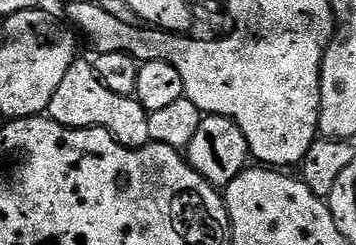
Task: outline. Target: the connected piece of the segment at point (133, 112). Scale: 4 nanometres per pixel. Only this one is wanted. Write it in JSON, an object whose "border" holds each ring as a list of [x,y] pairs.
{"border":[[[78,59],[67,67],[67,75],[63,75],[63,83],[51,95],[51,103],[47,110],[52,120],[60,125],[66,125],[68,129],[106,129],[120,145],[126,145],[129,149],[142,149],[150,144],[147,123],[149,114],[133,97],[115,95],[97,78],[92,64],[88,60]]]}

